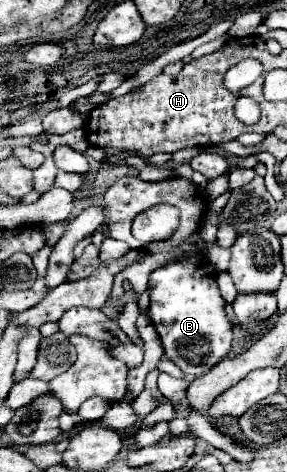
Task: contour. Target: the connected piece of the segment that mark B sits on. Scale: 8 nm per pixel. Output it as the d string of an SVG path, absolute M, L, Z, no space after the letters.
M177 256L165 266L159 266L149 276L151 306L149 318L153 320L165 354L185 372L203 376L219 364L231 350L233 322L225 314L225 300L219 294L217 270L205 256Z

